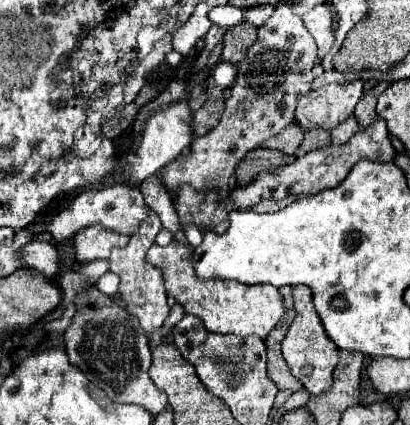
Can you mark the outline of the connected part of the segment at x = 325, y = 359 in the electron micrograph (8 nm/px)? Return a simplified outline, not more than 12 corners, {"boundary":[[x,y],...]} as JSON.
{"boundary":[[295,286],[297,316],[283,340],[291,374],[313,396],[327,392],[339,348]]}

